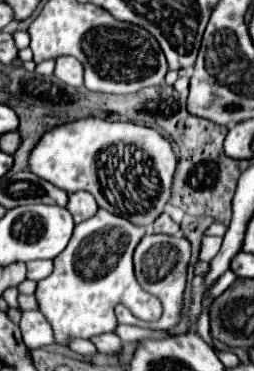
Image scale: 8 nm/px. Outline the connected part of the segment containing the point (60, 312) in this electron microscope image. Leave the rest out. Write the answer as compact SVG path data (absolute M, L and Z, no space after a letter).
M99 209L97 215L75 225L69 245L65 247L65 251L61 251L55 257L53 273L49 277L41 279L35 289L39 311L45 315L45 319L53 327L57 345L69 347L71 339L91 339L95 335L113 333L119 325L117 317L115 317L115 307L119 303L123 303L127 309L131 309L131 313L141 321L157 321L161 317L161 313L163 313L161 301L157 297L145 293L133 275L131 257L133 257L133 249L137 247L137 243L141 241L143 235L145 235L145 227L137 227L137 225L129 223L127 219L121 219L105 209Z

